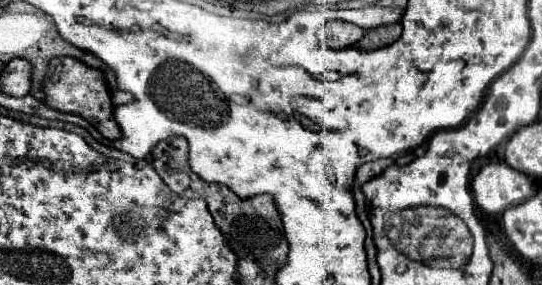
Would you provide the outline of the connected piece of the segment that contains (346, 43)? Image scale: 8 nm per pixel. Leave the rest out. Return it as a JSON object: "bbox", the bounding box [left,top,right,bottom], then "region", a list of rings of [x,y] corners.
{"bbox":[327,20,363,50],"region":[[[341,20],[327,22],[327,28],[331,30],[331,42],[329,42],[329,46],[335,48],[335,50],[355,46],[357,40],[363,36],[363,30],[359,26],[353,26],[353,24],[341,22]]]}

